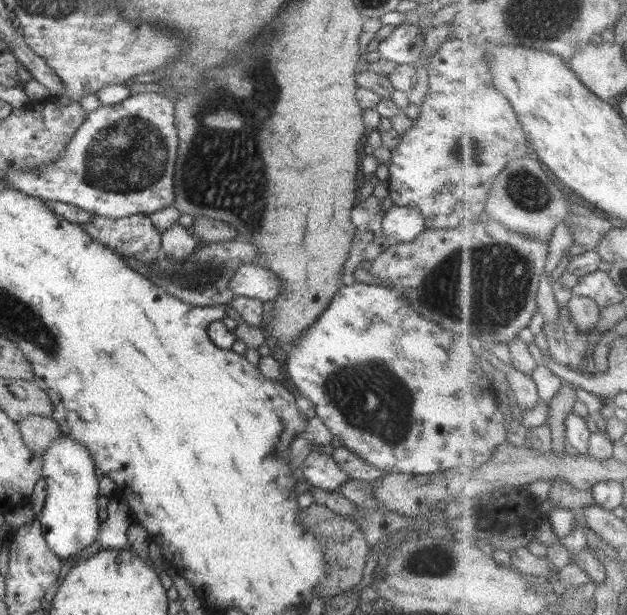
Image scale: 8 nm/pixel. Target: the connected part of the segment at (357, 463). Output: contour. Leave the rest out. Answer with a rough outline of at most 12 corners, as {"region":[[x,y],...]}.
{"region":[[346,447],[333,459],[352,480],[374,482],[388,472],[368,464]]}

